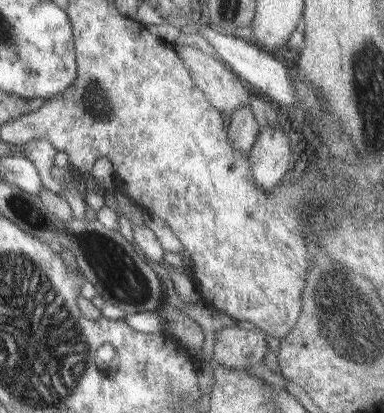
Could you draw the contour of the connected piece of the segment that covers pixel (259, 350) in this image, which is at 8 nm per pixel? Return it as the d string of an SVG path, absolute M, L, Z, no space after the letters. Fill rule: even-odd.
M217 325L213 358L227 369L249 370L262 363L267 347L267 332L259 327L245 330L243 327Z

